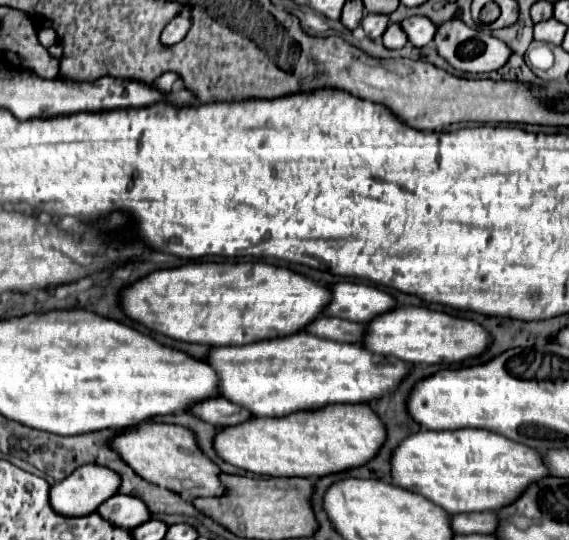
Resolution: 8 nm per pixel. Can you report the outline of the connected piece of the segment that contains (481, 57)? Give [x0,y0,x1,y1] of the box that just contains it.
[435,20,513,74]

